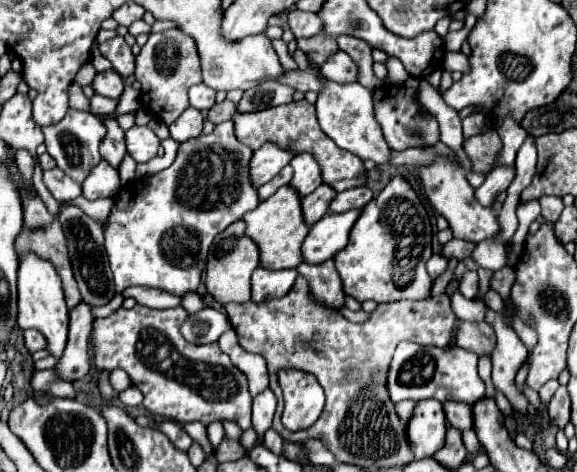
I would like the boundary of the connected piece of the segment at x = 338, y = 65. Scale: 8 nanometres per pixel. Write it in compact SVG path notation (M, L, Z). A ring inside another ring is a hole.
M335 52L335 56L329 56L325 60L325 64L321 66L321 74L329 80L335 80L335 82L355 82L357 80L357 64L343 52Z

